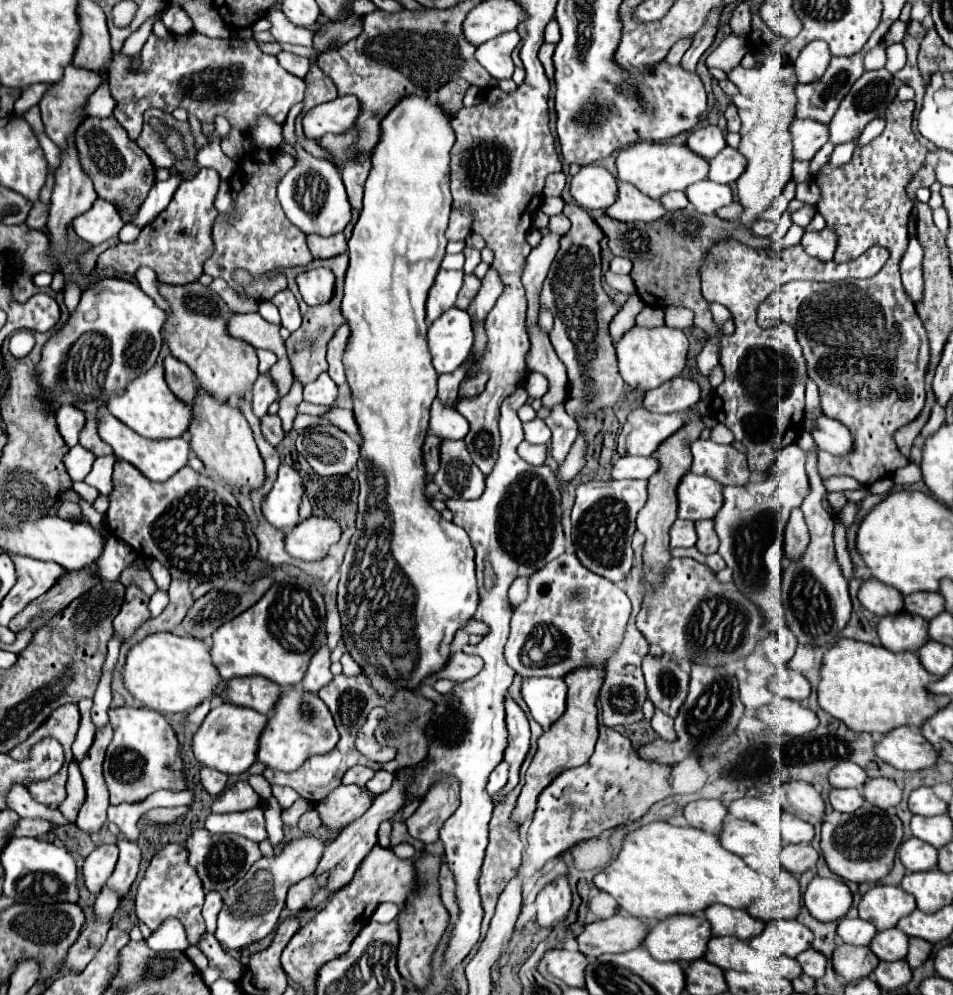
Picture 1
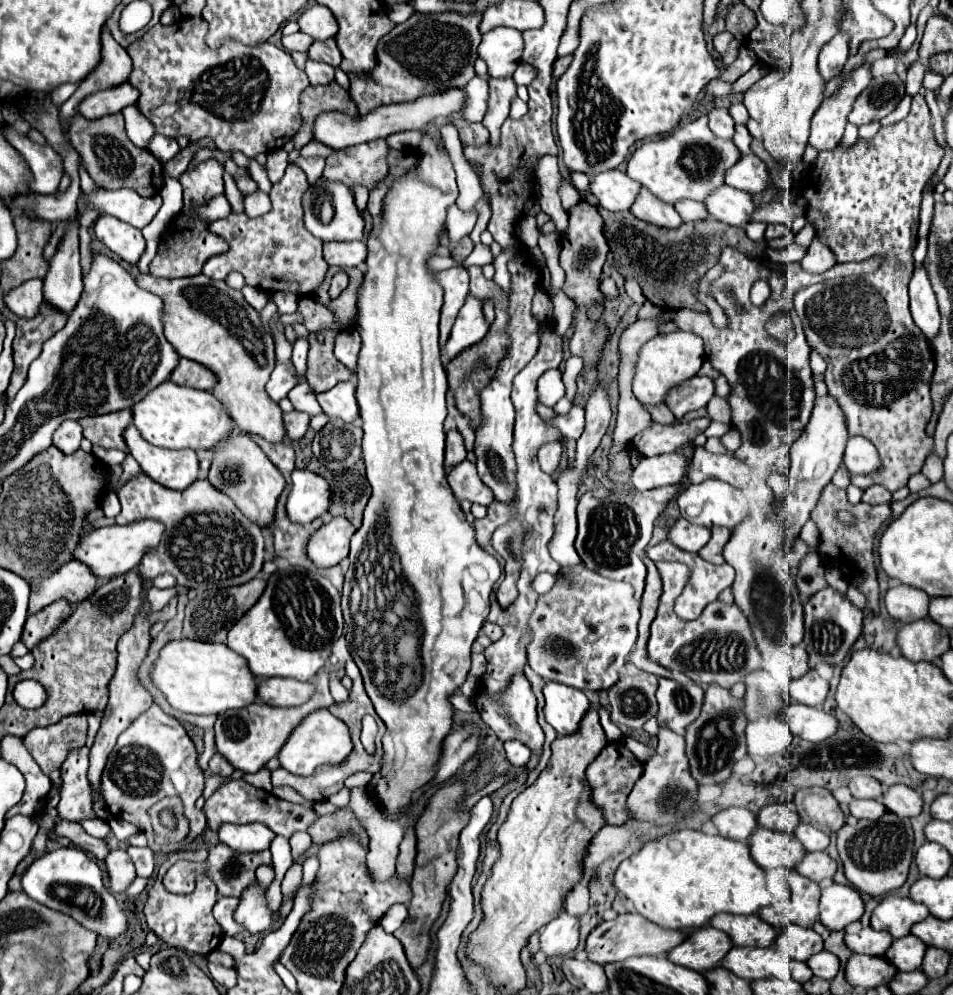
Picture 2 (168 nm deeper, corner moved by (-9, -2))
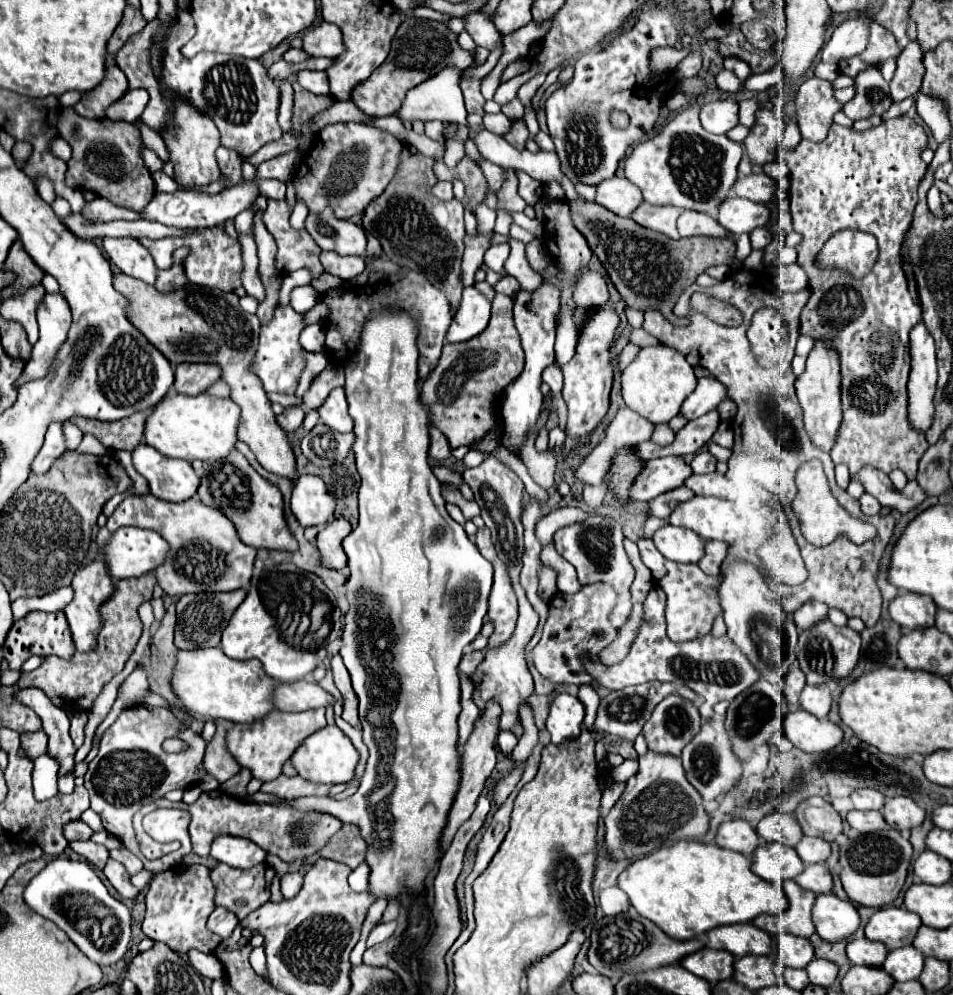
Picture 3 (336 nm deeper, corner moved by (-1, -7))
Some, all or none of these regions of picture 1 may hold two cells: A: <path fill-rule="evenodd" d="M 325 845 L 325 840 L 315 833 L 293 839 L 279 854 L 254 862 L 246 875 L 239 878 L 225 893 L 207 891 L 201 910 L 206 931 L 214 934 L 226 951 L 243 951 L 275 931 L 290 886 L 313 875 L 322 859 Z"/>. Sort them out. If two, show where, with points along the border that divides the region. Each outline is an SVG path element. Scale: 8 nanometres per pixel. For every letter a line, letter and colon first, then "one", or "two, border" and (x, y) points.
A: two, border (222, 894), (222, 906), (216, 916), (214, 933)

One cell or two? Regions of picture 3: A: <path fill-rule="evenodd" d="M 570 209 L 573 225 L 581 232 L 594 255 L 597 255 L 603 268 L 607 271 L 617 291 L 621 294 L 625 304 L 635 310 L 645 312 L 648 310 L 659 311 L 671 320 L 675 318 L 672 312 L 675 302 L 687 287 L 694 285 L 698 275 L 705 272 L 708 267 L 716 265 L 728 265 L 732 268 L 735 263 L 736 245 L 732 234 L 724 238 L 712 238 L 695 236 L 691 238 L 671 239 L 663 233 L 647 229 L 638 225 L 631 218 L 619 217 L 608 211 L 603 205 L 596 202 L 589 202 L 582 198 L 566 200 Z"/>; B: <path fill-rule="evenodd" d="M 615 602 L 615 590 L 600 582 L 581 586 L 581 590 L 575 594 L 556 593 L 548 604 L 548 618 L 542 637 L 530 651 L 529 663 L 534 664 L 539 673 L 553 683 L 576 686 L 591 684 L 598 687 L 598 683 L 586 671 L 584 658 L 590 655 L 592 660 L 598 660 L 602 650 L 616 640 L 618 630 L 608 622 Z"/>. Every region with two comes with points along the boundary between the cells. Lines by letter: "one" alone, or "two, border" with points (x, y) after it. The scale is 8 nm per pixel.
A: one
B: one

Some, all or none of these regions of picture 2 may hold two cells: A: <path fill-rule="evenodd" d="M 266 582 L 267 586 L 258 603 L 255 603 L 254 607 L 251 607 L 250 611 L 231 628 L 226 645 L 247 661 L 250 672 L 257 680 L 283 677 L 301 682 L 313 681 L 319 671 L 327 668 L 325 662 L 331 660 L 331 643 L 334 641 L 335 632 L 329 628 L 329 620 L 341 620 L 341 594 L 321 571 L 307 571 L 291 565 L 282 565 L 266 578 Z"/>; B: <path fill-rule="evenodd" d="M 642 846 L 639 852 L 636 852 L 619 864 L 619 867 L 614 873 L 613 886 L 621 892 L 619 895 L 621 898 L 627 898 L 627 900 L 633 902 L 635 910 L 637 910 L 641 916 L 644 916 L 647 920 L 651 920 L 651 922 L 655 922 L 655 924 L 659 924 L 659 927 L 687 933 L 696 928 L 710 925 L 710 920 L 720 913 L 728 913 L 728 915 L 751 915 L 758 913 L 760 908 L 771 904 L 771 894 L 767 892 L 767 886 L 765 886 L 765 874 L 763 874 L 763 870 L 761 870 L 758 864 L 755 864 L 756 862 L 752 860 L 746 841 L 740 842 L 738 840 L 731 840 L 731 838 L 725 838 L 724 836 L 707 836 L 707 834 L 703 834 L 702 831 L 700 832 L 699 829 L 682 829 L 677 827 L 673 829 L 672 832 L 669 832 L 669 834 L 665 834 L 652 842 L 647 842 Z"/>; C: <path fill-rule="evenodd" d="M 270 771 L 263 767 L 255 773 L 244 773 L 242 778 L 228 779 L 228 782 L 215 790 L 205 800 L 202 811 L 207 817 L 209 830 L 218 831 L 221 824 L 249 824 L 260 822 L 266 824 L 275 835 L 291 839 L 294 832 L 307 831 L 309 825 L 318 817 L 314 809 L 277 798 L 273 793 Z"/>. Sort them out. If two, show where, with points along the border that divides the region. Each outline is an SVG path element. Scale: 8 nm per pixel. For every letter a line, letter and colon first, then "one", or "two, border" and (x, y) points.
A: one
B: one
C: two, border (242, 779), (245, 779), (255, 787), (271, 792)

